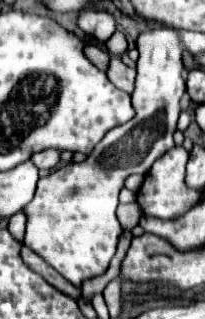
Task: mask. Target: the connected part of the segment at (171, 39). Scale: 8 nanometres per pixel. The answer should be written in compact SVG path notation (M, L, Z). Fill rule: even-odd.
M173 26L147 28L137 38L137 82L133 98L135 118L113 128L81 164L67 164L37 184L35 198L23 208L27 214L25 246L43 256L59 274L77 288L85 278L99 276L115 256L121 236L117 220L119 190L131 174L147 174L151 164L173 148L173 132L181 112L183 48ZM123 166L123 168L117 168ZM127 166L127 168L125 168Z

